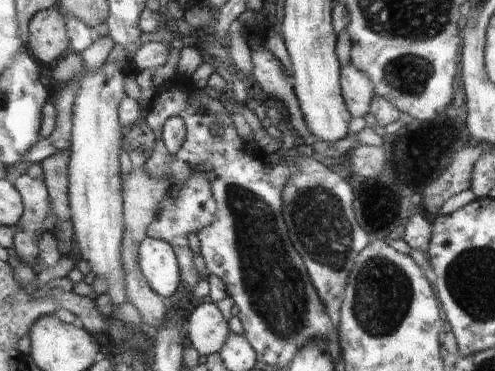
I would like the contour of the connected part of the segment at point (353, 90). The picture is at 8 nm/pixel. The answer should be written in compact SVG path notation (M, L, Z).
M350 62L341 68L340 84L350 114L369 118L369 105L375 98L369 79Z

